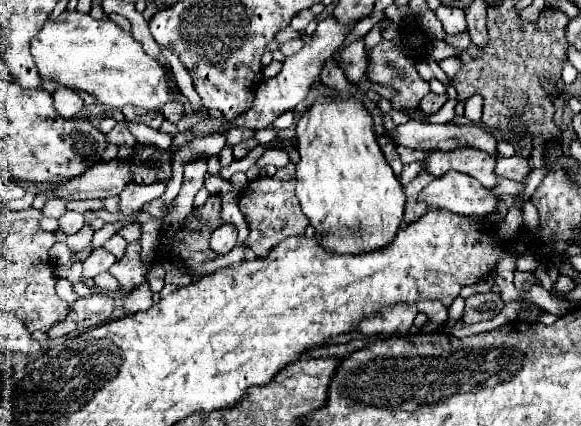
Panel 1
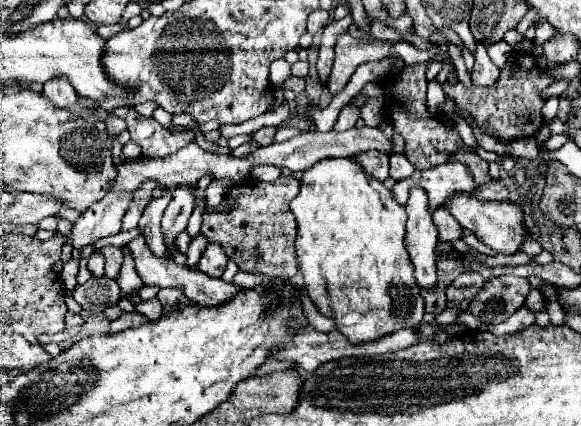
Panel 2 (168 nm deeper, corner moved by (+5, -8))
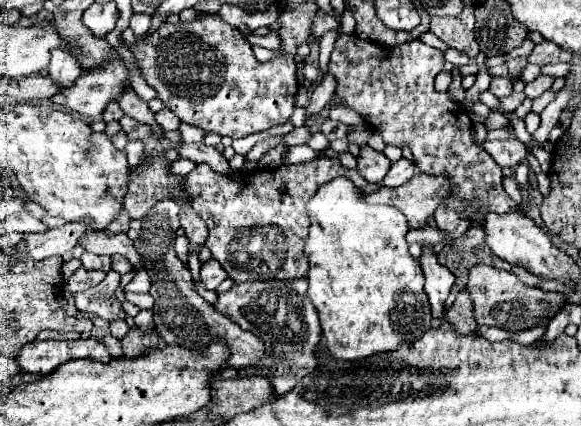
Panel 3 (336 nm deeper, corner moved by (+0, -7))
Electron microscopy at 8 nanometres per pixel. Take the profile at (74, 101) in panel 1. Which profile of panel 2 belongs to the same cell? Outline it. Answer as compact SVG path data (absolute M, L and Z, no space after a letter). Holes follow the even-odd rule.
M55 78L43 86L43 96L55 104L55 108L71 108L77 102L77 94L65 78Z

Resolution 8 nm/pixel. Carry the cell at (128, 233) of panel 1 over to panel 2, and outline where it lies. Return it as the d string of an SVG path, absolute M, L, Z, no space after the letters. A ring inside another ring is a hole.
M125 250L125 260L123 260L123 266L121 266L121 272L119 272L116 280L119 282L121 290L123 290L123 296L129 294L131 290L137 290L137 288L143 286L143 282L139 280L139 274L135 272L133 256L131 256L131 252L127 252L127 250Z

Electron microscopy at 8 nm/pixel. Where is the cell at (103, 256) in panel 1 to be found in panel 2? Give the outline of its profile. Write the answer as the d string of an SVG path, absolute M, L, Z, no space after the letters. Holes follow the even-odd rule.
M95 252L95 254L89 256L87 268L89 268L89 272L97 278L97 276L103 276L103 264L105 264L105 258L103 258L99 252Z

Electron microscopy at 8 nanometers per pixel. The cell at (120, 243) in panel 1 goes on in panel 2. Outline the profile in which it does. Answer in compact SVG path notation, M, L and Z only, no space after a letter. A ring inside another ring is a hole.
M105 246L101 248L101 254L105 258L105 274L109 278L117 278L121 262L123 262L123 250L117 246Z

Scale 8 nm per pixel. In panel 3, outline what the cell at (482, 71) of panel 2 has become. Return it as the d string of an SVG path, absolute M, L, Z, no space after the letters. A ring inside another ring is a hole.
M492 77L490 93L494 93L498 99L512 95L512 81L506 77Z

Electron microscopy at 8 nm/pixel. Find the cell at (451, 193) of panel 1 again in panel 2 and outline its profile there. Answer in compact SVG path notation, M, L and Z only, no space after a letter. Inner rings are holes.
M457 192L443 206L447 208L447 212L451 216L455 216L459 220L459 224L463 228L471 230L485 246L493 248L495 252L499 252L499 254L513 254L513 252L517 252L521 248L523 234L525 234L523 212L513 202L485 202L485 200L479 200L479 198L471 196L471 194Z

